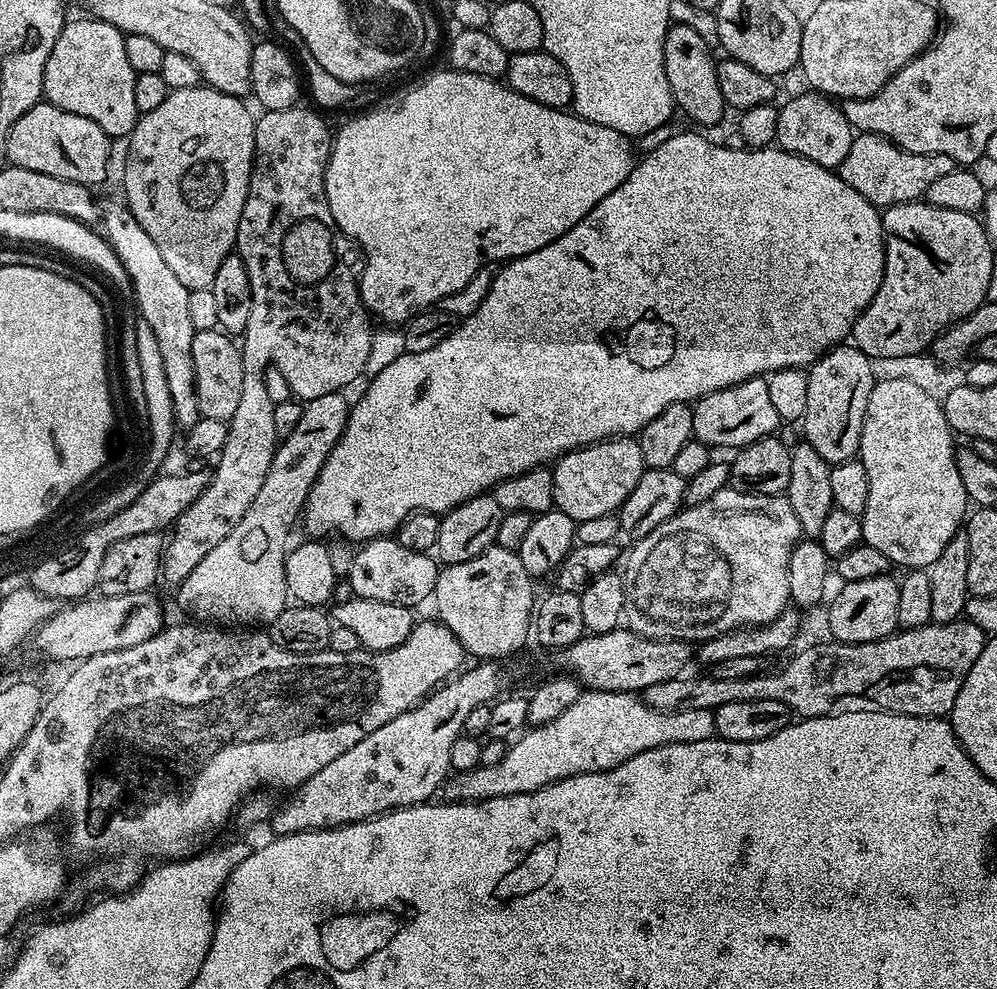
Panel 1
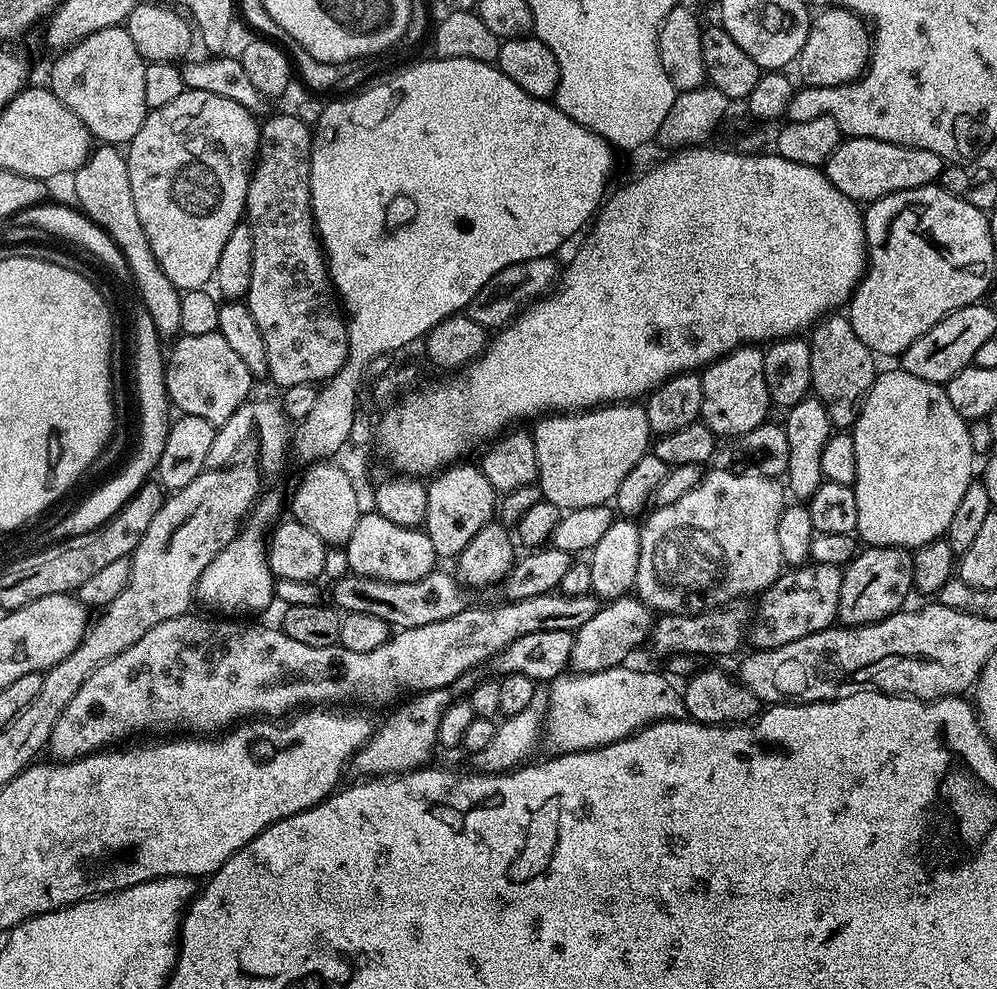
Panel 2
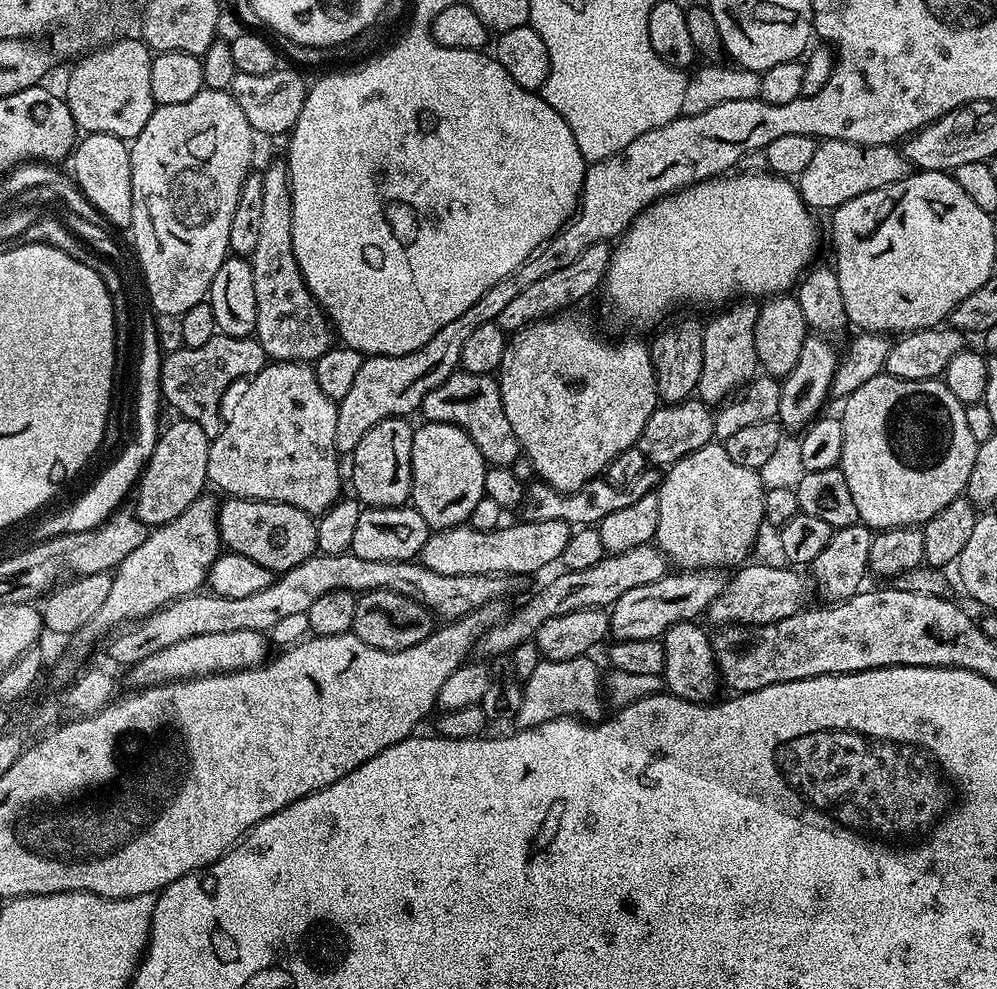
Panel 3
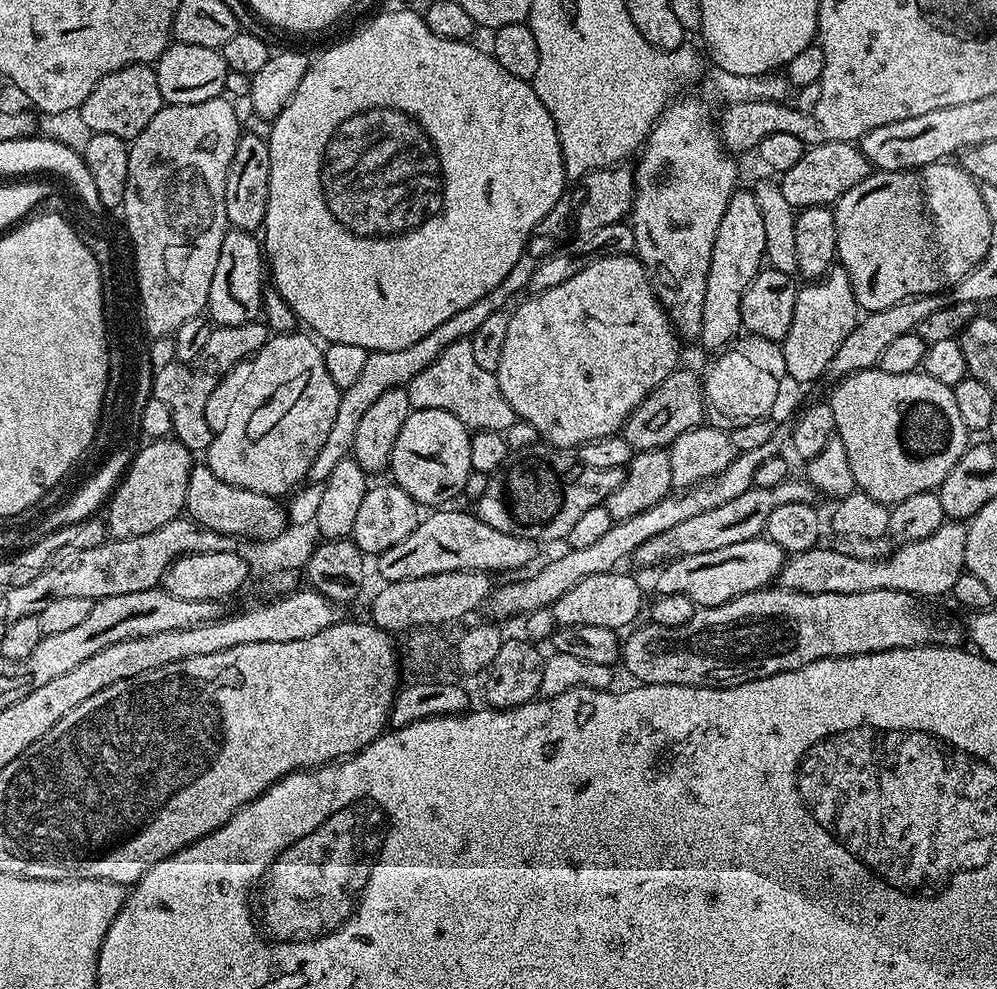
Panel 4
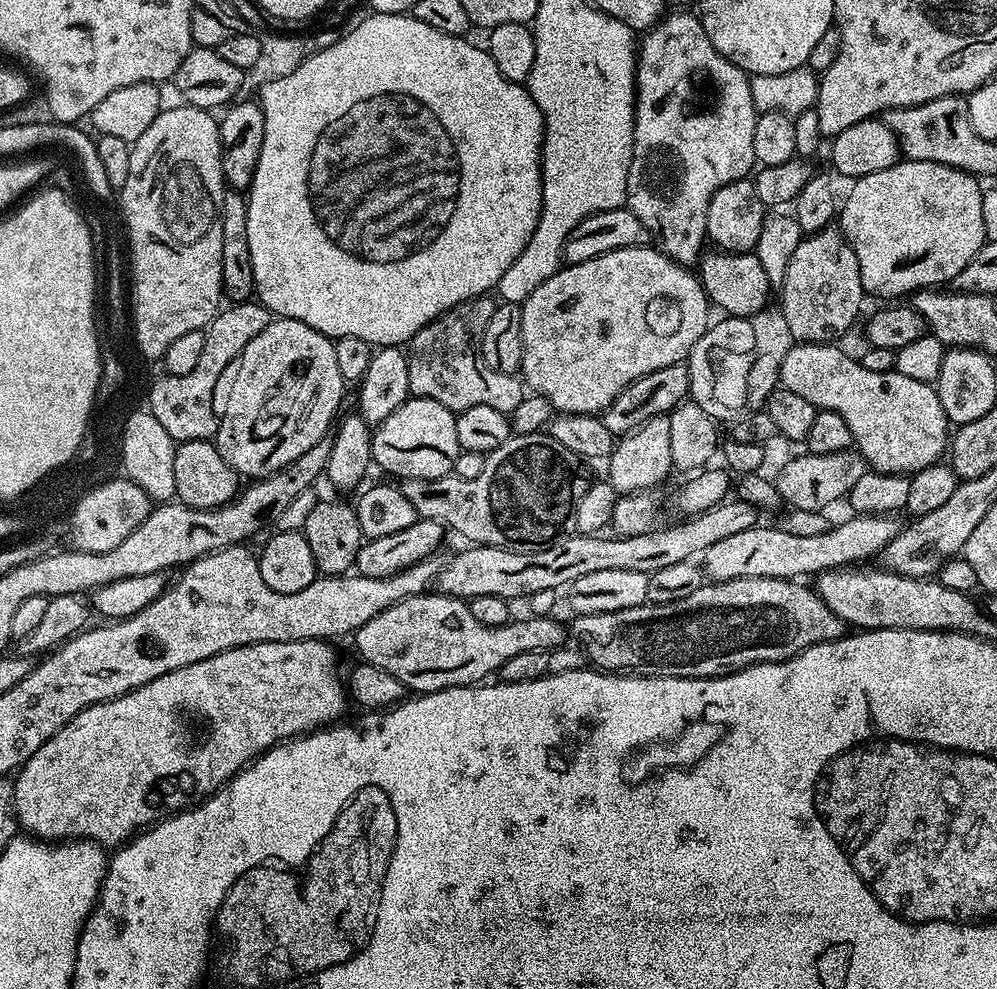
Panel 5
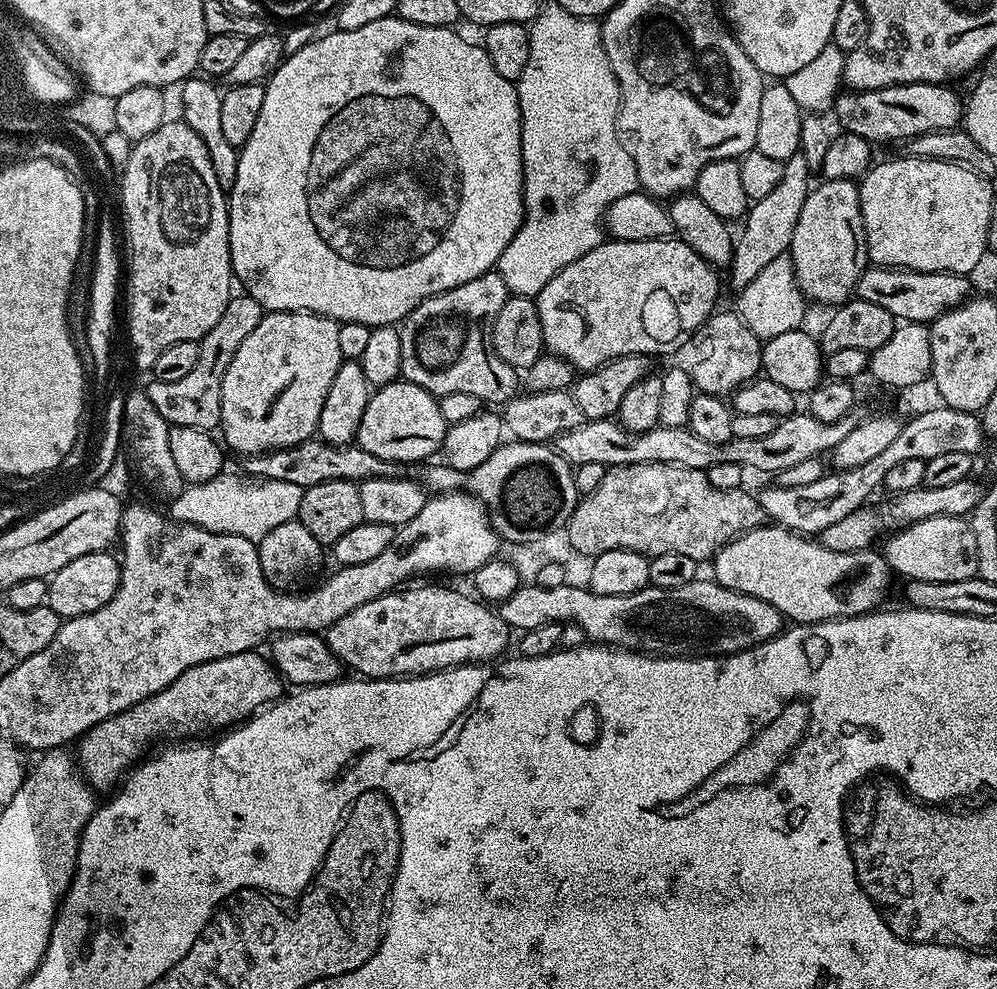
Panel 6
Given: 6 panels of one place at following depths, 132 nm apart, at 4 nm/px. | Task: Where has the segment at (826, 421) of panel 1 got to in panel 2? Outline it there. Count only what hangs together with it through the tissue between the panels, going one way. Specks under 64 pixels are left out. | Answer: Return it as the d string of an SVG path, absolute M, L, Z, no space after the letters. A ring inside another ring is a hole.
M829 314L816 321L810 332L810 343L810 374L815 399L821 400L828 408L833 429L851 429L870 386L877 378L877 357L861 342L858 334L854 334L854 326L844 314Z

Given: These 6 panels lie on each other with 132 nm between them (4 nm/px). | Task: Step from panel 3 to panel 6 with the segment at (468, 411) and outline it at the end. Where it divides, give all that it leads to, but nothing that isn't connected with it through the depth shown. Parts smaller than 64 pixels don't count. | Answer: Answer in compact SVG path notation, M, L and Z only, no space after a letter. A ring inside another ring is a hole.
M493 270L454 290L426 298L399 325L402 342L400 375L439 398L451 392L474 394L488 406L503 406L517 395L518 372L492 348L492 317L508 301L509 290Z

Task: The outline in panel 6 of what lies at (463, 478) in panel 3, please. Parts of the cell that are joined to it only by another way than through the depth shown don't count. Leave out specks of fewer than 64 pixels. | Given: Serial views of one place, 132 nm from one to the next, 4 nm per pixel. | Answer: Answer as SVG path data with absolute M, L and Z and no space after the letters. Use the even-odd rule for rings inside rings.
M398 379L393 384L381 384L369 395L366 414L356 431L355 443L370 454L383 460L394 460L407 466L411 460L427 461L444 447L444 436L448 433L448 423L442 418L440 402L432 393L422 390L422 386L406 379Z

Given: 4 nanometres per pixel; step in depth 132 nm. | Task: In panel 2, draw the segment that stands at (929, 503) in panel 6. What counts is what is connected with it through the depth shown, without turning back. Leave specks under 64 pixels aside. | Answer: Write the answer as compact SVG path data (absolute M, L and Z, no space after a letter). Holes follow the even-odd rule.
M635 595L619 596L617 600L607 601L580 628L575 629L572 637L572 659L570 668L573 673L597 672L607 668L619 668L624 660L640 643L649 639L654 623L654 613L648 605L643 604Z

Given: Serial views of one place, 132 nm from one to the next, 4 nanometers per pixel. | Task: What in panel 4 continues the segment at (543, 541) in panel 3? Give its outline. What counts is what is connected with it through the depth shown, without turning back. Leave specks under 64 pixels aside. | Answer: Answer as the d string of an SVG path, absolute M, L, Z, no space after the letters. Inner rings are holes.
M432 510L428 517L421 519L412 531L398 546L380 553L375 561L376 568L380 571L381 581L393 584L406 582L407 579L426 578L427 575L446 574L454 571L478 571L487 574L494 572L516 572L524 568L536 556L537 545L533 541L510 534L502 534L502 530L494 530L479 515L468 512L444 512L448 510Z

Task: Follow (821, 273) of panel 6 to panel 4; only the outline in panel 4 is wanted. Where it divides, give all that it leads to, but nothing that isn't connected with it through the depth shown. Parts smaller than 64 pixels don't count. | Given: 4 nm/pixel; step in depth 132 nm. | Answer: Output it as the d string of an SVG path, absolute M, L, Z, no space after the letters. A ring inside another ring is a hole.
M833 266L823 280L805 283L797 291L794 318L782 342L787 379L808 384L820 375L823 377L842 342L846 342L846 338L855 330L858 323L856 312L858 313L858 305L854 290L844 268Z

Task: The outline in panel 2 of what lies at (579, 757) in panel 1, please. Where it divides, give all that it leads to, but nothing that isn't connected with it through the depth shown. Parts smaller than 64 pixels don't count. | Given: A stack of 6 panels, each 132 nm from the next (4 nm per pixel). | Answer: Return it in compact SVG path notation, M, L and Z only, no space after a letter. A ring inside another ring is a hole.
M629 666L607 668L597 672L578 672L557 676L551 681L552 690L547 695L547 715L543 721L542 736L548 739L549 753L588 752L591 748L604 748L632 736L649 724L657 724L659 720L683 720L684 698L679 687L675 688L663 671L635 672Z

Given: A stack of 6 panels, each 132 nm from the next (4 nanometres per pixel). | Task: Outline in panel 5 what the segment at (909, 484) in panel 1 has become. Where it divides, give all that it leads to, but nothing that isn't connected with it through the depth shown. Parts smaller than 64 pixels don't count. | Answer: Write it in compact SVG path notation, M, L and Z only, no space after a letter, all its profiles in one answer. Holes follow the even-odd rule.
M835 343L791 345L793 348L783 357L779 357L779 383L786 390L806 398L816 409L834 414L842 414L846 418L846 426L850 426L852 443L855 451L864 457L865 465L878 472L889 472L899 476L922 470L926 466L937 463L940 456L945 455L950 444L950 425L942 410L942 402L938 398L935 387L926 382L918 382L914 378L906 378L906 374L895 370L879 372L866 370L854 355L847 356Z

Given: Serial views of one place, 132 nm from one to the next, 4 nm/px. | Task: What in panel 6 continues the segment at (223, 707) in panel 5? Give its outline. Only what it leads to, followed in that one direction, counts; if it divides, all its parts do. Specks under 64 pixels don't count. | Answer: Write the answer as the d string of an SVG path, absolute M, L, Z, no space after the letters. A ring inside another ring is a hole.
M253 650L196 664L170 687L91 728L78 741L78 764L83 779L96 790L115 789L129 769L145 755L143 752L151 740L172 735L188 738L191 732L200 732L208 727L227 730L273 703L278 696L276 691L282 685L282 677L271 659L260 654Z

